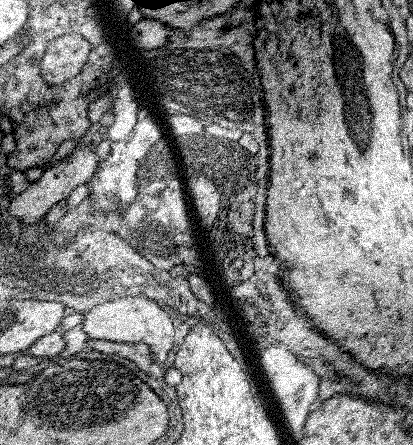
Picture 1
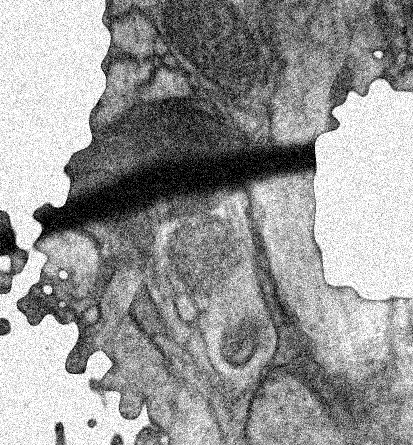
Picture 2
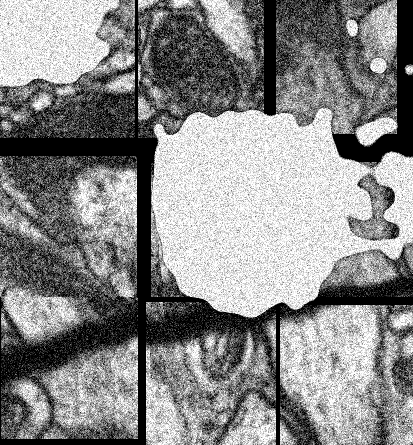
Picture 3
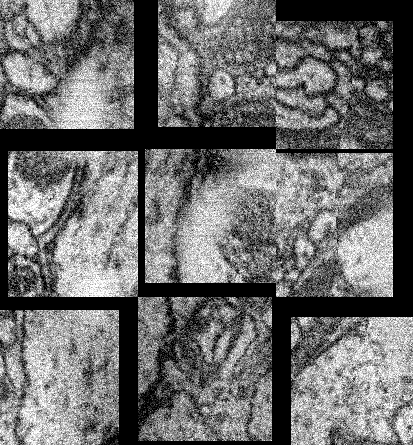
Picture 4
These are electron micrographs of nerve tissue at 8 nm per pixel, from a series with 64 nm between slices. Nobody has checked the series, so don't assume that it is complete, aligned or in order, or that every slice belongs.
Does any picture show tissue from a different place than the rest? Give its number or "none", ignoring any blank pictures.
none

